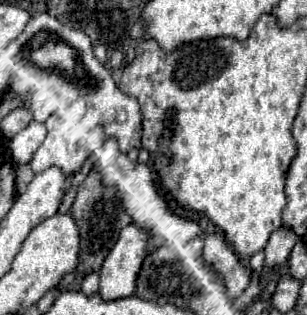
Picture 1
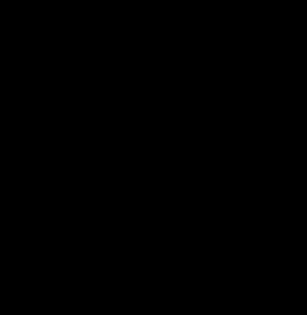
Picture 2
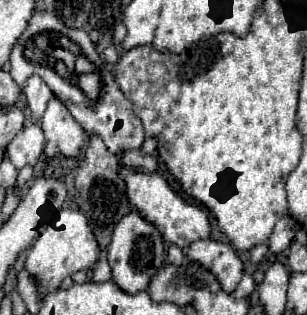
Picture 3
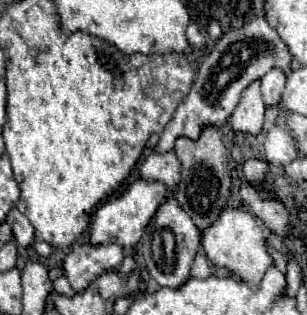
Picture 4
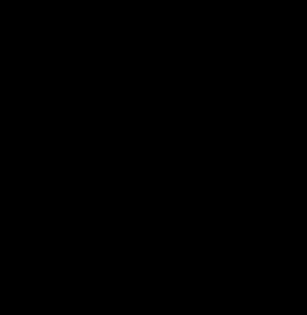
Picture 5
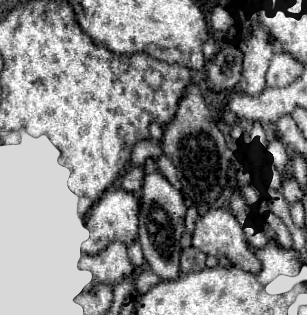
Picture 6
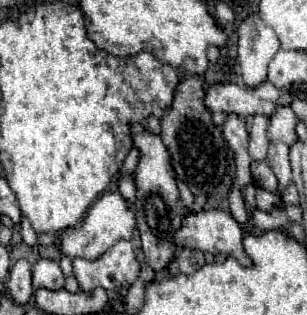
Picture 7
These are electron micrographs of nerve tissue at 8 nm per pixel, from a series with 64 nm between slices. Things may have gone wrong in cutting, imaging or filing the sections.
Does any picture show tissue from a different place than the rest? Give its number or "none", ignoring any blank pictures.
none

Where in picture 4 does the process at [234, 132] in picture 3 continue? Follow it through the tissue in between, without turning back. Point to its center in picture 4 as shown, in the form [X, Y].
[81, 114]

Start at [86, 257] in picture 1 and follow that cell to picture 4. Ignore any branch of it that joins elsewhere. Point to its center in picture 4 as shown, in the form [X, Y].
[206, 183]

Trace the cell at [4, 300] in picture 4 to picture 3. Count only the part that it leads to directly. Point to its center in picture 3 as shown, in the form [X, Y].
[303, 291]

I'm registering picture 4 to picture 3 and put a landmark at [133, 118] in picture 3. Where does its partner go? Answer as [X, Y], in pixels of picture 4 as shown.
[173, 118]

